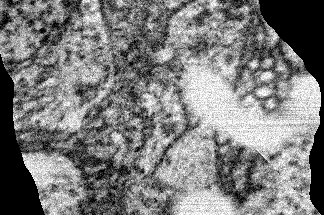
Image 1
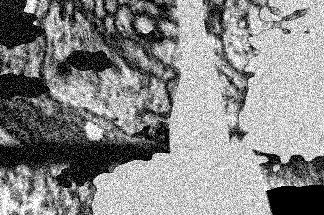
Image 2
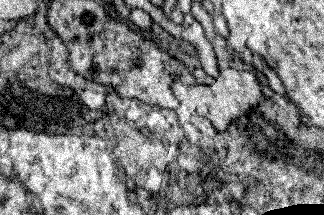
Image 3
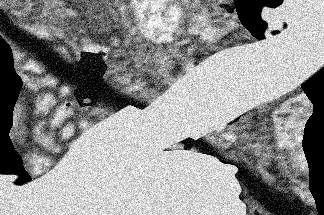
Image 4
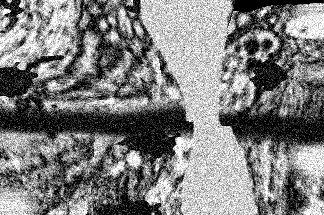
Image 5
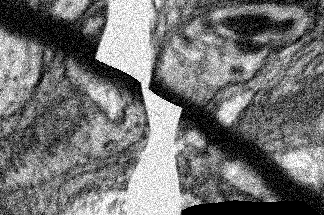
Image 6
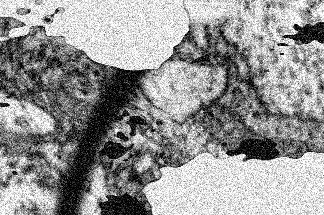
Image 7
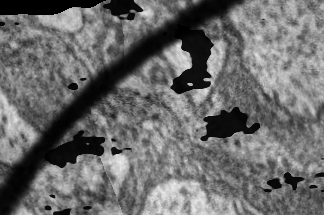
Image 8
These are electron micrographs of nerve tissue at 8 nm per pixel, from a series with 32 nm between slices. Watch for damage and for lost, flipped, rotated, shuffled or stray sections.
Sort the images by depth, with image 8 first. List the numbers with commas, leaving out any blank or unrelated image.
8, 1, 2, 4, 5, 6, 7, 3

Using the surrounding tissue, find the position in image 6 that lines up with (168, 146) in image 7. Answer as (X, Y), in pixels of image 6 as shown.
(124, 153)

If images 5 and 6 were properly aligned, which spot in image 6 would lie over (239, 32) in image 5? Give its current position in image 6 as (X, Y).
(205, 5)

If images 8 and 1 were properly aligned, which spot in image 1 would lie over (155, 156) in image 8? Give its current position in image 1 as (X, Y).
(93, 153)

